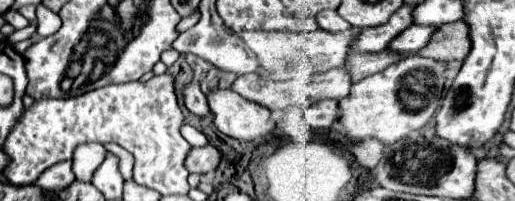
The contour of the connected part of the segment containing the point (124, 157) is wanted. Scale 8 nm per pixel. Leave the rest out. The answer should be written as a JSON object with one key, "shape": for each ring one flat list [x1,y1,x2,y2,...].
{"shape":[[108,143,104,147,106,147,108,153,112,153,112,155,118,157,118,169,120,169,124,181,130,181,132,179,132,163,134,163,132,155,126,149,122,149,120,145,114,145,114,143]]}

